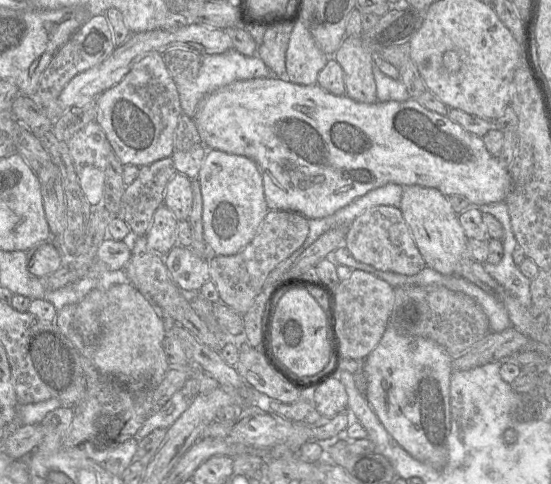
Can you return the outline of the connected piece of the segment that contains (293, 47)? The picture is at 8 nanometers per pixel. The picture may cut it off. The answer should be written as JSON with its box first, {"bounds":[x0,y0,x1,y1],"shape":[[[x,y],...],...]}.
{"bounds":[286,21,328,85],"shape":[[[303,21],[294,24],[286,51],[286,76],[293,83],[313,85],[328,61]]]}

